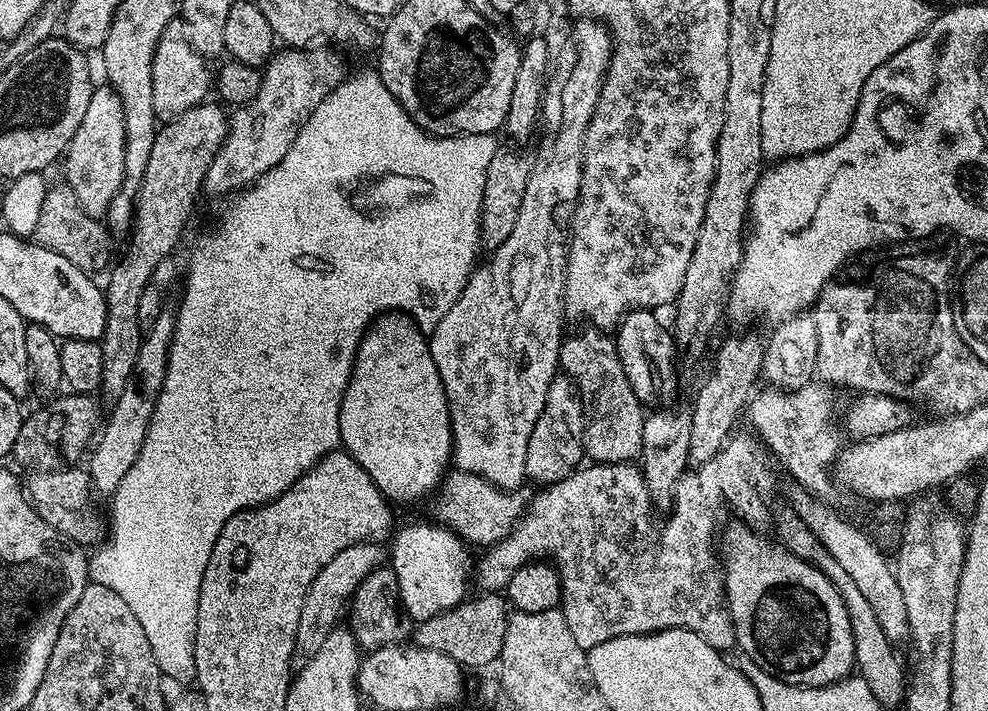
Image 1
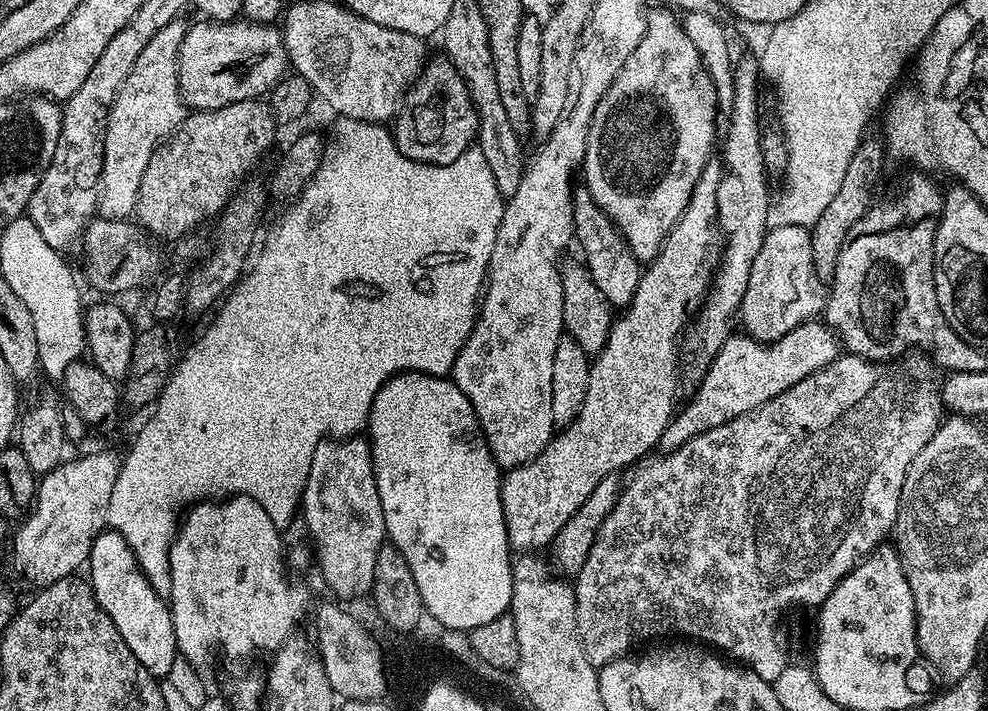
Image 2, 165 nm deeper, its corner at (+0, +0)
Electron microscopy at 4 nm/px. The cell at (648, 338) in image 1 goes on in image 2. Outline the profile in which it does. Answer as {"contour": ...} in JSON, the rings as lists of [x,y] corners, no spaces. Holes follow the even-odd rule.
{"contour":[[[576,186],[572,189],[572,231],[575,239],[580,239],[580,244],[584,247],[583,263],[602,298],[613,309],[627,308],[638,290],[642,264],[630,250],[618,226],[596,205],[587,186]]]}

